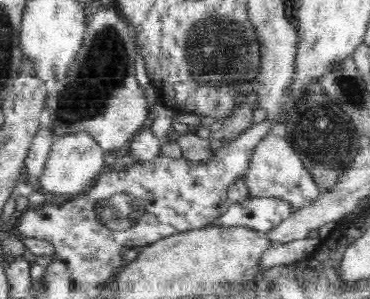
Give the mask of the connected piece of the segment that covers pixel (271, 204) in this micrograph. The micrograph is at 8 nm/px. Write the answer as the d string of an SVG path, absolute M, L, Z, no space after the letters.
M249 197L247 200L232 203L218 218L206 227L244 227L261 235L278 226L289 214L290 206L273 197Z

